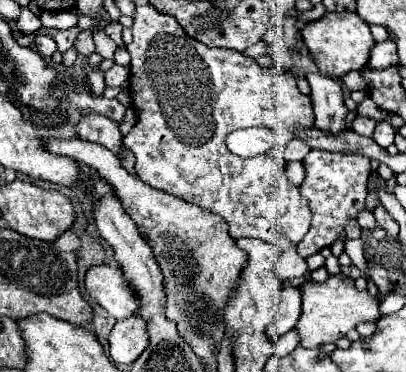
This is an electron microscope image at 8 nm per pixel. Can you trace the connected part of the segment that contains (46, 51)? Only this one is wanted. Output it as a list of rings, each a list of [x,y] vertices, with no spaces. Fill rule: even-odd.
[[[37,36],[35,44],[37,44],[39,54],[43,54],[43,56],[51,56],[51,54],[57,50],[55,40],[53,40],[53,38],[49,38],[49,36]]]

